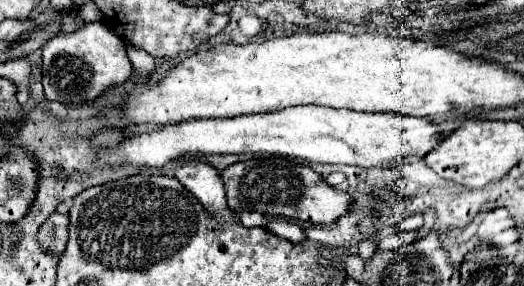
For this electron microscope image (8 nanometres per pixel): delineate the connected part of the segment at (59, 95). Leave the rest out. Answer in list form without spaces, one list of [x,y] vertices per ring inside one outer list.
[[[90,22],[74,32],[58,34],[42,48],[42,84],[48,100],[62,104],[82,104],[100,96],[110,84],[122,84],[132,74],[124,40],[106,24]]]

